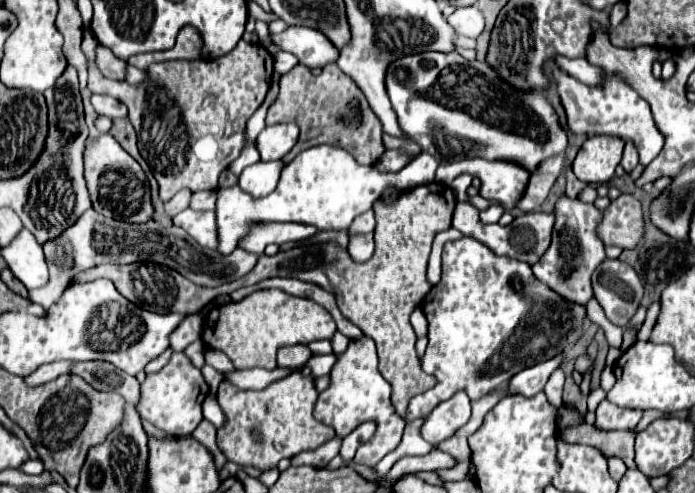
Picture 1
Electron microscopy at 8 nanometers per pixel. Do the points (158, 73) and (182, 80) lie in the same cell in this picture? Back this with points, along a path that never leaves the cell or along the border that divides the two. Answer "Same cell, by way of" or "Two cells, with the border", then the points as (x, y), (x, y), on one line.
Same cell, by way of (170, 78)

